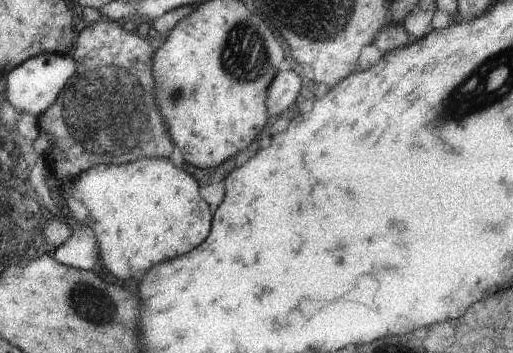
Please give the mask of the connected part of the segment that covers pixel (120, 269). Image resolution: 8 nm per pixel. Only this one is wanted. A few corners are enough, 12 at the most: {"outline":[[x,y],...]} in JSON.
{"outline":[[162,158],[60,182],[103,272],[195,250],[211,209]]}

